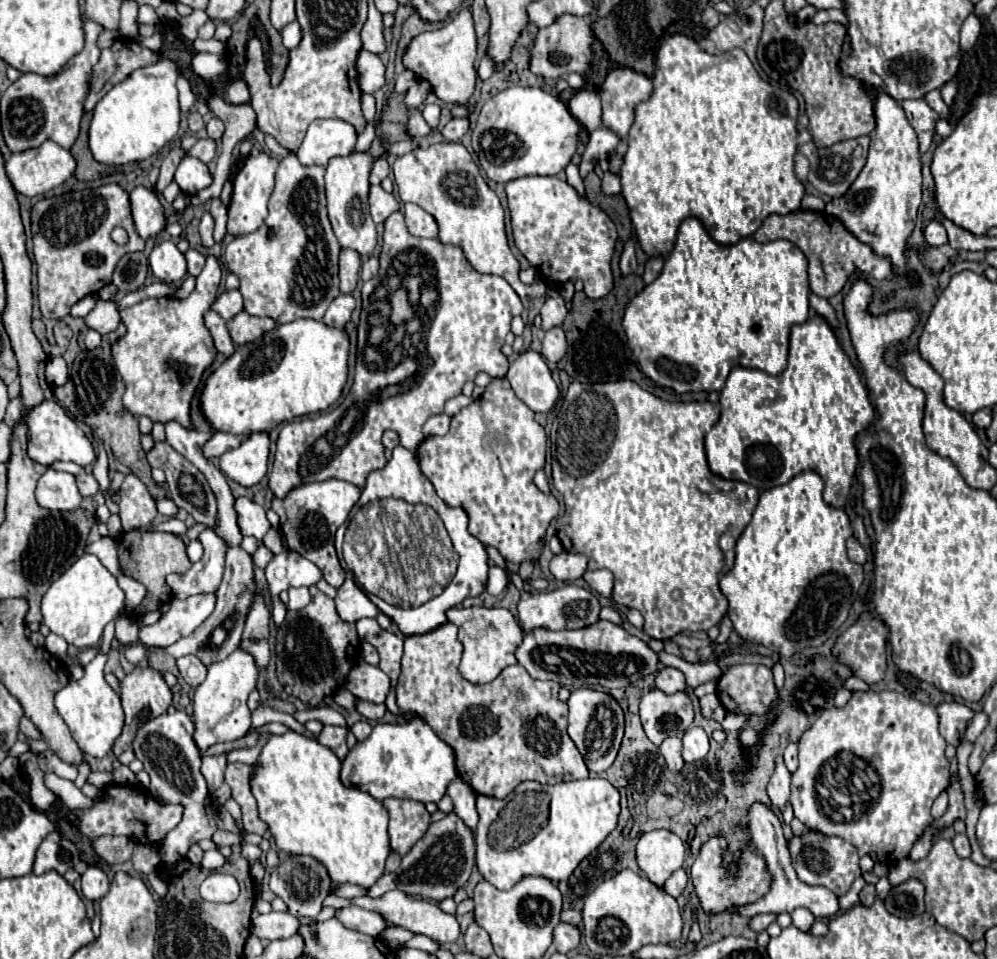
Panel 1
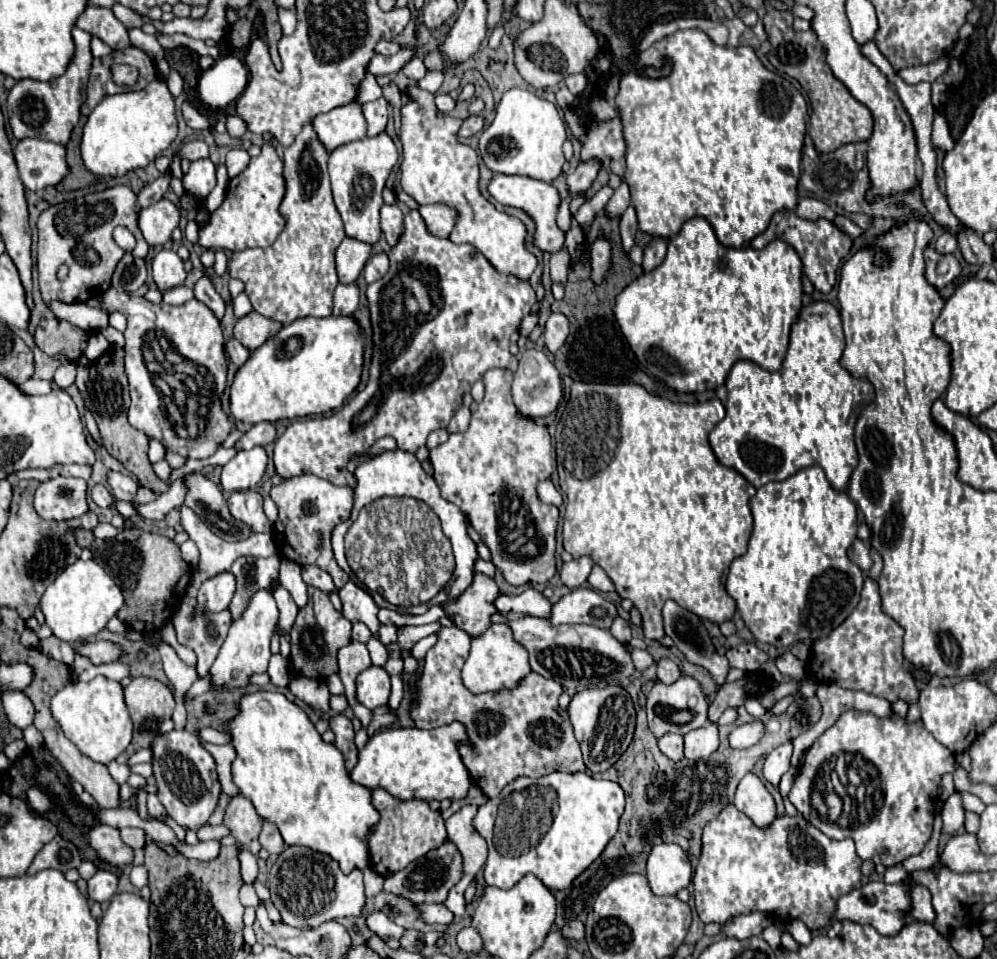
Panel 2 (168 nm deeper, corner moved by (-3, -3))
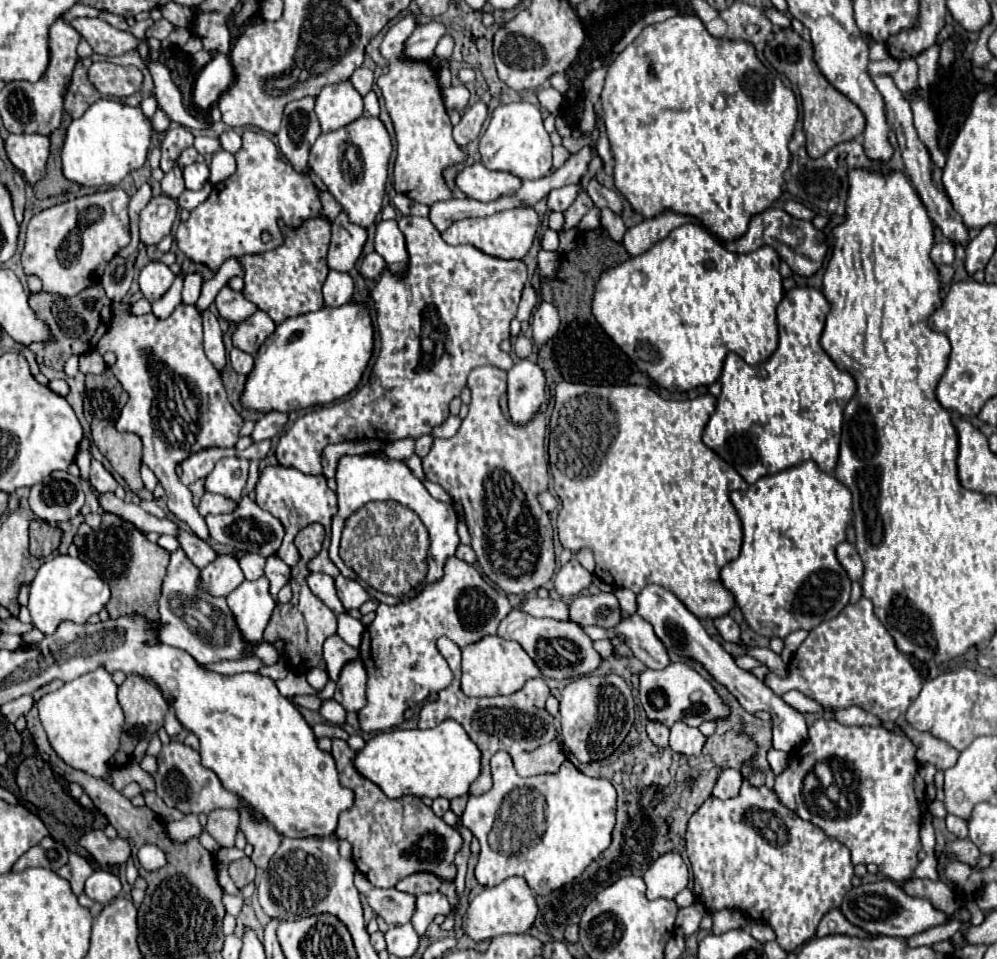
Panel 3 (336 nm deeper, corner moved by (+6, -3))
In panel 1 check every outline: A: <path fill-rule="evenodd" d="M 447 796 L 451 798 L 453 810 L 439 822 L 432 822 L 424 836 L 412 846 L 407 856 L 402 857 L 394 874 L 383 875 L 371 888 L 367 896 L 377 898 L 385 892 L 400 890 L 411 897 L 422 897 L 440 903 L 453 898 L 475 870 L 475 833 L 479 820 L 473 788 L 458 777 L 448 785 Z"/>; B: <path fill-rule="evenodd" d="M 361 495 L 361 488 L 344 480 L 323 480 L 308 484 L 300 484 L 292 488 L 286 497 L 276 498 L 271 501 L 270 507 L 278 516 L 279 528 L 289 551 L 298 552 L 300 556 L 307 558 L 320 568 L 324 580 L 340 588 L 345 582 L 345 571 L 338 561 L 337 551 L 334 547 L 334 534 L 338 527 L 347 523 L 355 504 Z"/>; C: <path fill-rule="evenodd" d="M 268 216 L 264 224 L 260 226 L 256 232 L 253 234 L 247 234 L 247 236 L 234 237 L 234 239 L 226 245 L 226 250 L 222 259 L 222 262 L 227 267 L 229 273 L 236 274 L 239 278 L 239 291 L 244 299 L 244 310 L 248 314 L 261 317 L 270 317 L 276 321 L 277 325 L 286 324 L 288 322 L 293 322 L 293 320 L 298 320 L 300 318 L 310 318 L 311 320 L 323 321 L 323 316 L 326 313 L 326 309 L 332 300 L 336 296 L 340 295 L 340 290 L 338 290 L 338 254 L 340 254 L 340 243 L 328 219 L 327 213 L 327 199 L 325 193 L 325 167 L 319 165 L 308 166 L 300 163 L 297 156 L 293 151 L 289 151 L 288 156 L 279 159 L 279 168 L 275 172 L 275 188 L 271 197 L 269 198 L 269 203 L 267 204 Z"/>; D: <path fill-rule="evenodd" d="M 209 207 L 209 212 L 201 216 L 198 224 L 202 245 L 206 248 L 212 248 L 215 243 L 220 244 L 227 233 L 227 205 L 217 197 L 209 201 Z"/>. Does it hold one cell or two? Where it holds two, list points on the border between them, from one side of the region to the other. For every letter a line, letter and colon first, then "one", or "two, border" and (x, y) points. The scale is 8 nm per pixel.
A: two, border (450, 811), (462, 822), (474, 833)
B: one
C: one
D: two, border (207, 212), (214, 221), (212, 238), (215, 242)

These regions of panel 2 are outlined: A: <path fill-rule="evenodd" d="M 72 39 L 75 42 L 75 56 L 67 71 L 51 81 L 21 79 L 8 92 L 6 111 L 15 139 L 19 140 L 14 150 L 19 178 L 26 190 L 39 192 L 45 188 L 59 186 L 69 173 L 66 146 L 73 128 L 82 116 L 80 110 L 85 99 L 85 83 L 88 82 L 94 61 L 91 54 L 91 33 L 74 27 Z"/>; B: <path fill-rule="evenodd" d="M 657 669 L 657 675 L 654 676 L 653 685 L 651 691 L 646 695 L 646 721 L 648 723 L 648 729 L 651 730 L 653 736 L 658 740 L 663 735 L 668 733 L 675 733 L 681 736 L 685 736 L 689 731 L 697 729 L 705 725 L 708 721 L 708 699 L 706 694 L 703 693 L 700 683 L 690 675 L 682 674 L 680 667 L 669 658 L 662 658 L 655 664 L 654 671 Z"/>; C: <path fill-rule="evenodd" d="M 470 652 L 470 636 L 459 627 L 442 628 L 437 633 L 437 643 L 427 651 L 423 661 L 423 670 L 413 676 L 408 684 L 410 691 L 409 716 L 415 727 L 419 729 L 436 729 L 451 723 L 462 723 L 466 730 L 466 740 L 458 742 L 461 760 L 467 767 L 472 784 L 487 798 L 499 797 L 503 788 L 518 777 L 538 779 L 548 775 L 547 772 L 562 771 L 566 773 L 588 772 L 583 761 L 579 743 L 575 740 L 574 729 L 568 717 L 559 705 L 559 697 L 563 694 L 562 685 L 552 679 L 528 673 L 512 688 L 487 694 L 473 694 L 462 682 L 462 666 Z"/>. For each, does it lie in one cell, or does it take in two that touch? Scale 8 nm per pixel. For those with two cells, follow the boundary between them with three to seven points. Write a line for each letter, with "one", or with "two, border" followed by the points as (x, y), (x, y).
A: two, border (19, 140), (33, 136), (52, 140), (65, 146)
B: two, border (682, 676), (672, 683), (664, 683), (654, 679)
C: one

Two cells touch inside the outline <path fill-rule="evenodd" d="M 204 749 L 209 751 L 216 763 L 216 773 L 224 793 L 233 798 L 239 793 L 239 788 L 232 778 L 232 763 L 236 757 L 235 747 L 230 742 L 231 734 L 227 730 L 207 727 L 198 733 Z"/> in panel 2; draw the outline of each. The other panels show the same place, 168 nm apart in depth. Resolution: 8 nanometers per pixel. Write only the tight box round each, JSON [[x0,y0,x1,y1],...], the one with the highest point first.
[[198,727,232,745],[202,742,239,798]]

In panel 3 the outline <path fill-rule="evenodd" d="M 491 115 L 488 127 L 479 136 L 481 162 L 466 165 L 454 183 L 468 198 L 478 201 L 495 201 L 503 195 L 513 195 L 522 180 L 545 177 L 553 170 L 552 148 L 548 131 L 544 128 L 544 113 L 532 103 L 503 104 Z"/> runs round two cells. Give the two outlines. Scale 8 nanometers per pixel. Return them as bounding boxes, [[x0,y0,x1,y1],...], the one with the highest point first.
[[478,101,553,180],[454,162,522,201]]

